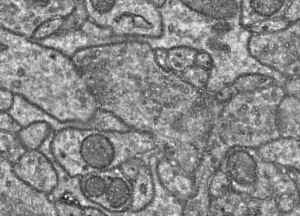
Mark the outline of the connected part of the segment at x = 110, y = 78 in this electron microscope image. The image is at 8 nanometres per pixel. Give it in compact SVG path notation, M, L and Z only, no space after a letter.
M125 41L88 47L78 50L70 59L95 97L99 110L113 114L130 129L150 134L155 142L155 150L163 158L177 165L185 175L193 175L210 132L204 93L186 82L180 74L163 69L156 61L154 50L145 43Z

